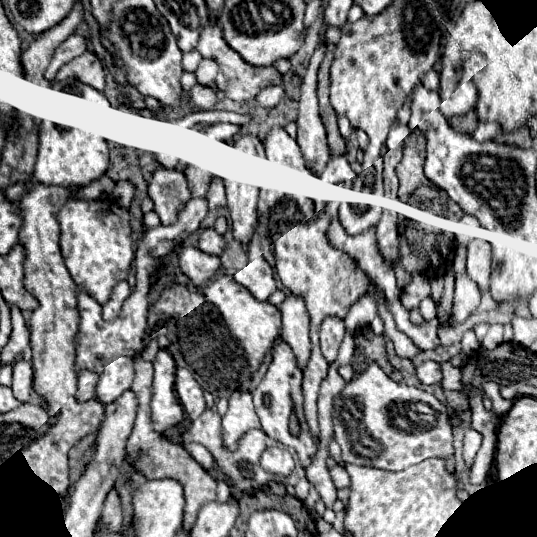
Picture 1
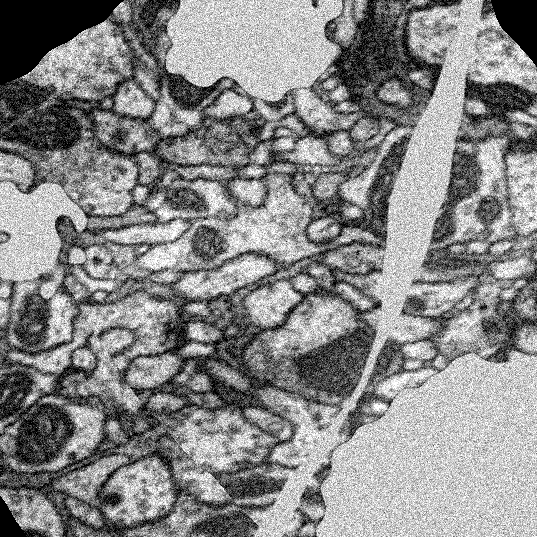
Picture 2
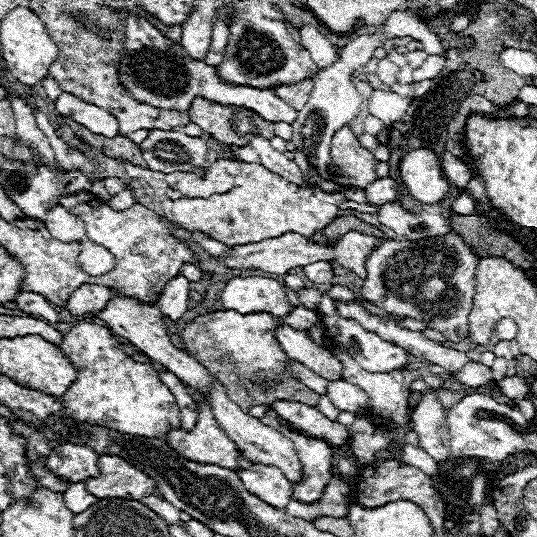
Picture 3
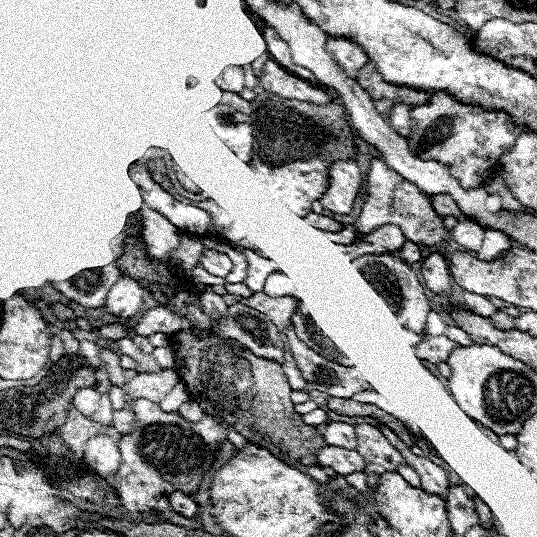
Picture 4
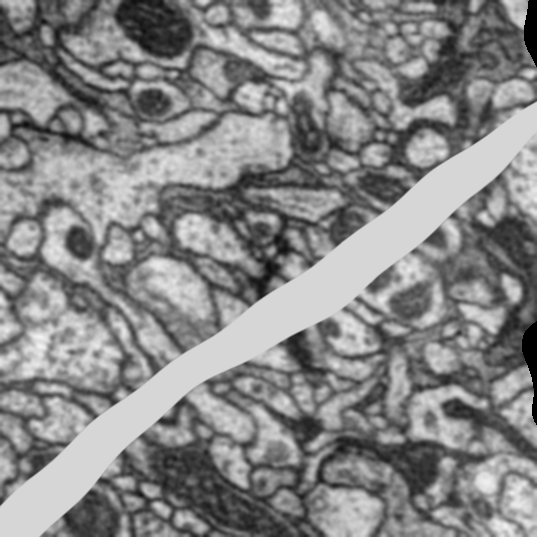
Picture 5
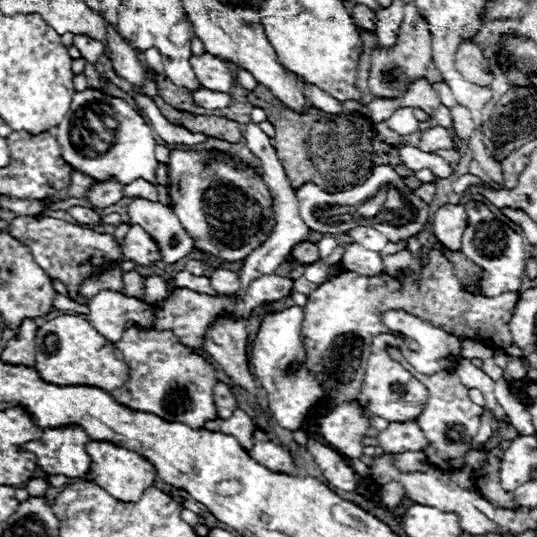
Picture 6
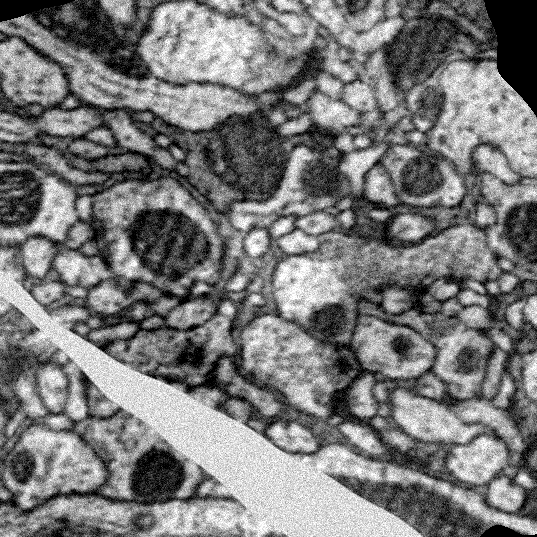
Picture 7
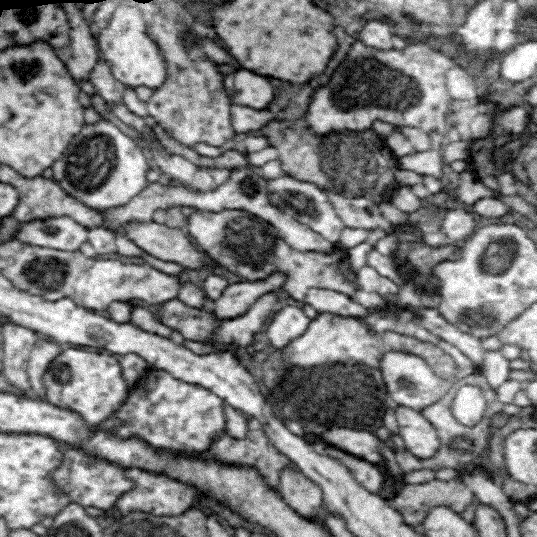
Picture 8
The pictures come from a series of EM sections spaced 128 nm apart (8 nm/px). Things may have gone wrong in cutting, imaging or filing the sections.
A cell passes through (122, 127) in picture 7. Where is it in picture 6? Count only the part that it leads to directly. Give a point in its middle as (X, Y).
(290, 230)

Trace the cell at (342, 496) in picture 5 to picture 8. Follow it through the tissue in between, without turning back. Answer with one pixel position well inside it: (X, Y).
(444, 527)

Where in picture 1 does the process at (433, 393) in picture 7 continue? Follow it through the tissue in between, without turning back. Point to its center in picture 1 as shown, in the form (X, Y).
(241, 417)

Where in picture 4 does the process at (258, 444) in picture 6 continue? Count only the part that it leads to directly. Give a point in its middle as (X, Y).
(351, 58)

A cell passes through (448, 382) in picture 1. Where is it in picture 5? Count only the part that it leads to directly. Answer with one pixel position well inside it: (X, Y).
(351, 128)

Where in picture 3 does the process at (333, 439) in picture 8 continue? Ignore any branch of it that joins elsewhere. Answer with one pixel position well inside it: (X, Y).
(305, 418)

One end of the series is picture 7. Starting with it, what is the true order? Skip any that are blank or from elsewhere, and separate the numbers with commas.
7, 6, 4, 8, 1, 2, 3, 5

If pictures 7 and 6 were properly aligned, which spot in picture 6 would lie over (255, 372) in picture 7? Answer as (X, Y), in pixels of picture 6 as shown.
(264, 368)

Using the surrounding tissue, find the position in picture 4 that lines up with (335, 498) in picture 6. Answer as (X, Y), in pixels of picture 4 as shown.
(284, 17)

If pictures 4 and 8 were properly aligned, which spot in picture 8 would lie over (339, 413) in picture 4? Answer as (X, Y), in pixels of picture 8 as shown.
(233, 145)

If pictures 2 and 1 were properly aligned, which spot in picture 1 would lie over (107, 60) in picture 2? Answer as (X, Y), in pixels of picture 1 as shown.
(510, 64)

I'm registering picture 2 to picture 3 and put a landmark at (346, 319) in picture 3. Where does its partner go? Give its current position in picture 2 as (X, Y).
(368, 272)

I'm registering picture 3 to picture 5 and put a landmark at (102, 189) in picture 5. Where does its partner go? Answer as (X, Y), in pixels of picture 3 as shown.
(153, 251)

